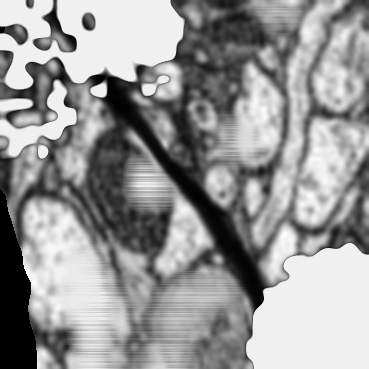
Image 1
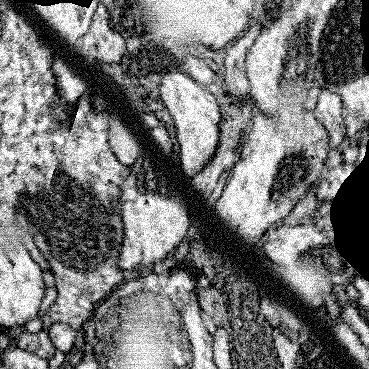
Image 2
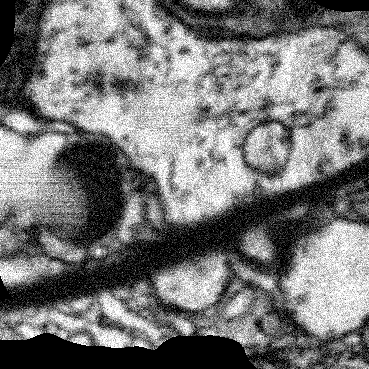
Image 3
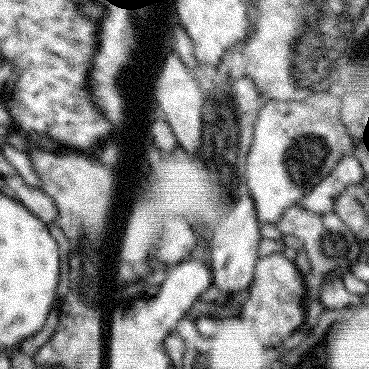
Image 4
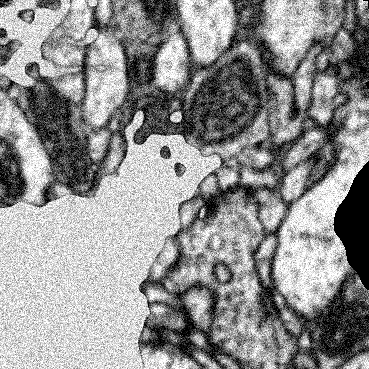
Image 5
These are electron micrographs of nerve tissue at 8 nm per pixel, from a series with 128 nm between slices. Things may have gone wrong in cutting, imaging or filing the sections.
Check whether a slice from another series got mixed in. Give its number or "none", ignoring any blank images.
3

